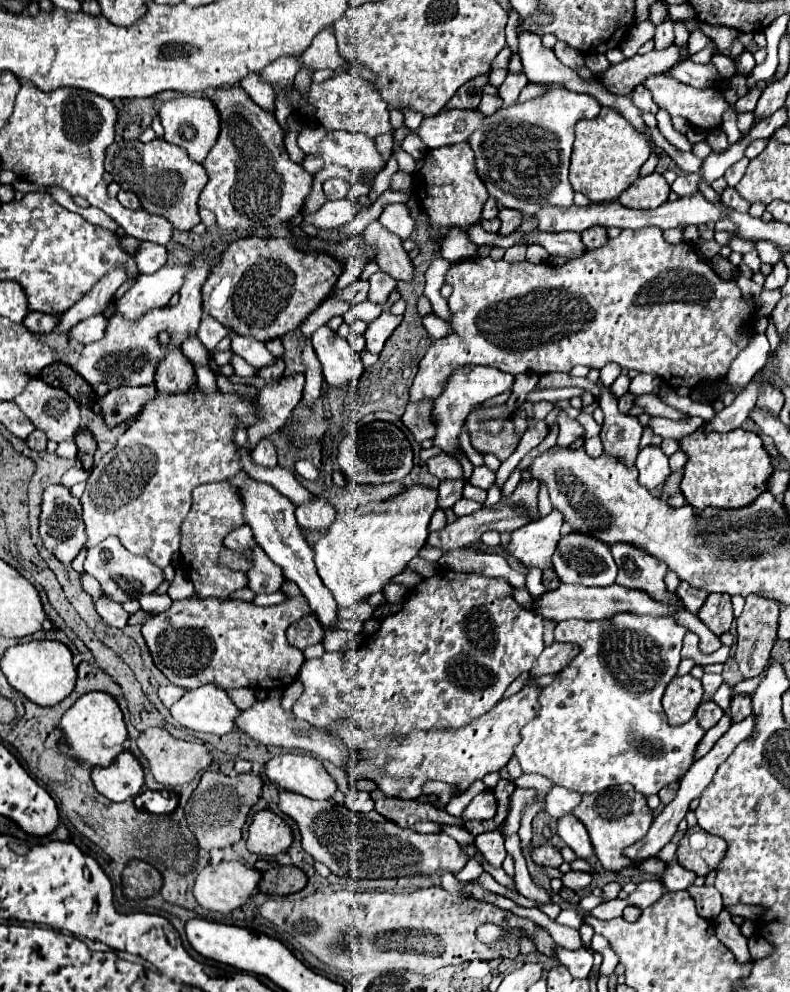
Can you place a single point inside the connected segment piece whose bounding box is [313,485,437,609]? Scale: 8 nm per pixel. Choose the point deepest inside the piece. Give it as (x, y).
(364, 549)

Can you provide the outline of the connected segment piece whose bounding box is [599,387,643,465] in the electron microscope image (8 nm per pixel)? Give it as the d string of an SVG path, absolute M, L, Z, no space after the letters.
M603 387L603 395L599 397L599 407L604 413L603 429L601 429L601 441L605 447L605 453L619 455L625 459L625 463L635 463L639 441L643 427L635 417L623 415L617 407L618 398L609 393L607 387Z

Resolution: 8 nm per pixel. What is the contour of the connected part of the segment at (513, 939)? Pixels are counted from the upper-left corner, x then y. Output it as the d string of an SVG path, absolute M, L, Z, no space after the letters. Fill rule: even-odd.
M441 887L419 889L415 893L355 893L343 889L313 893L297 901L285 897L267 899L259 905L259 915L289 933L325 965L349 973L387 973L405 969L429 975L445 965L459 965L475 959L517 959L517 937L521 935L527 935L539 953L553 959L557 957L557 943L547 929L491 903L451 895ZM483 923L495 923L507 931L505 939L499 941L497 947L479 943L475 931Z

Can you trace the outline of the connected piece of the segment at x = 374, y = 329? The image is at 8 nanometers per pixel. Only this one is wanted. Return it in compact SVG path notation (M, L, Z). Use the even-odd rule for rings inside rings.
M383 311L377 319L373 319L367 327L367 331L363 333L365 343L367 343L367 351L371 353L381 353L385 341L389 339L389 335L395 331L395 327L401 323L399 315L391 315L389 311Z

